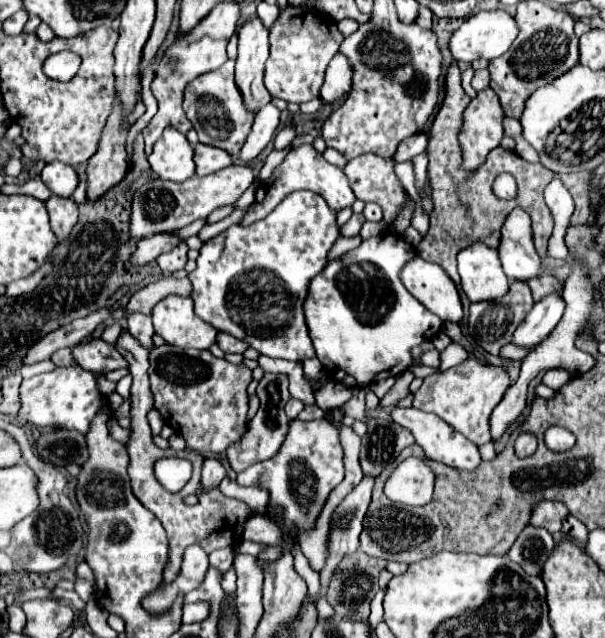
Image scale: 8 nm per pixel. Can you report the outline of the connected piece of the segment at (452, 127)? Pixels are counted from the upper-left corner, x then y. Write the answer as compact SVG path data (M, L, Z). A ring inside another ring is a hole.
M452 60L448 66L448 74L444 78L444 100L440 104L440 110L428 130L428 178L430 178L430 188L432 188L432 200L434 200L434 212L430 216L430 230L426 236L420 240L416 246L416 254L426 260L442 266L446 274L454 280L460 282L460 276L456 272L456 254L466 248L470 242L482 240L488 246L498 246L500 242L500 228L502 222L506 220L506 214L514 206L522 206L530 218L532 218L532 230L534 230L534 244L536 252L542 260L544 268L558 268L564 262L562 260L552 260L548 258L548 238L552 234L552 214L550 208L544 202L544 188L550 184L554 174L546 170L542 164L528 164L522 160L516 152L504 150L504 148L494 148L492 154L486 158L486 162L476 168L474 172L462 168L462 148L458 144L458 134L462 130L462 114L466 106L470 104L470 96L462 90L460 86L460 68L458 62ZM500 172L512 172L518 182L518 196L516 200L500 200L492 192L492 182Z

